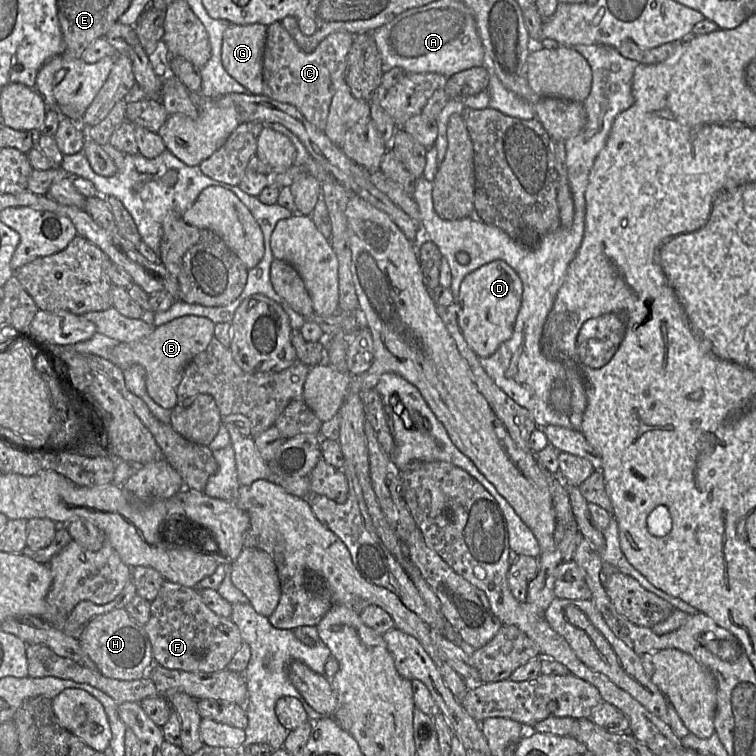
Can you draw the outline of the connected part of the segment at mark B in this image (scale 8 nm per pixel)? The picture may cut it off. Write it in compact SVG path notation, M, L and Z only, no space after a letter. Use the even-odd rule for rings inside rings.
M185 315L171 320L138 342L119 343L109 352L109 361L125 370L139 364L146 371L146 390L162 408L172 410L177 405L177 387L189 362L203 352L214 337L215 323L201 316Z

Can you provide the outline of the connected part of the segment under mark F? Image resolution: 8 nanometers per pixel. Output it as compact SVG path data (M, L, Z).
M168 581L151 602L150 617L144 629L151 642L155 664L171 670L202 673L225 670L244 643L231 618L211 611L195 588Z

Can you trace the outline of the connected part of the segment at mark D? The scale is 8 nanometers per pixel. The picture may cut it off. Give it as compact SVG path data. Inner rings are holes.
M502 260L487 263L465 276L454 301L457 321L468 346L479 358L491 356L511 337L522 294L523 284L519 275Z

